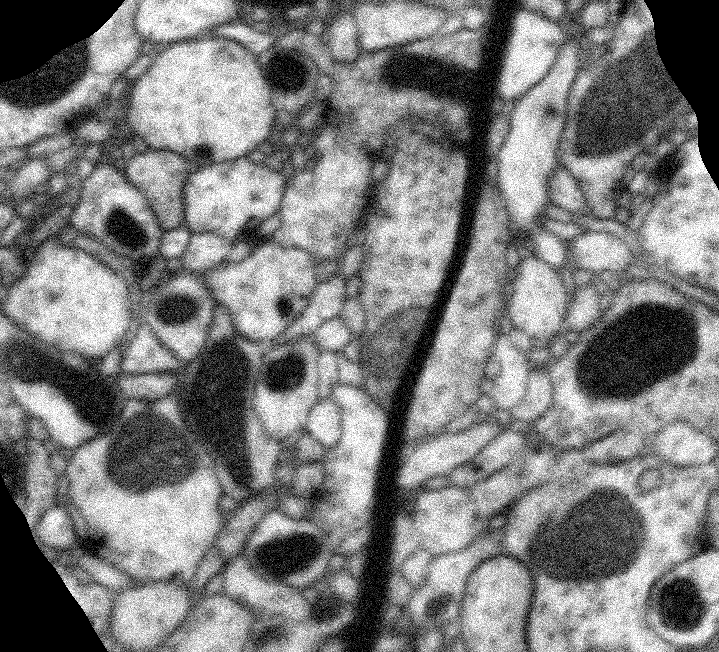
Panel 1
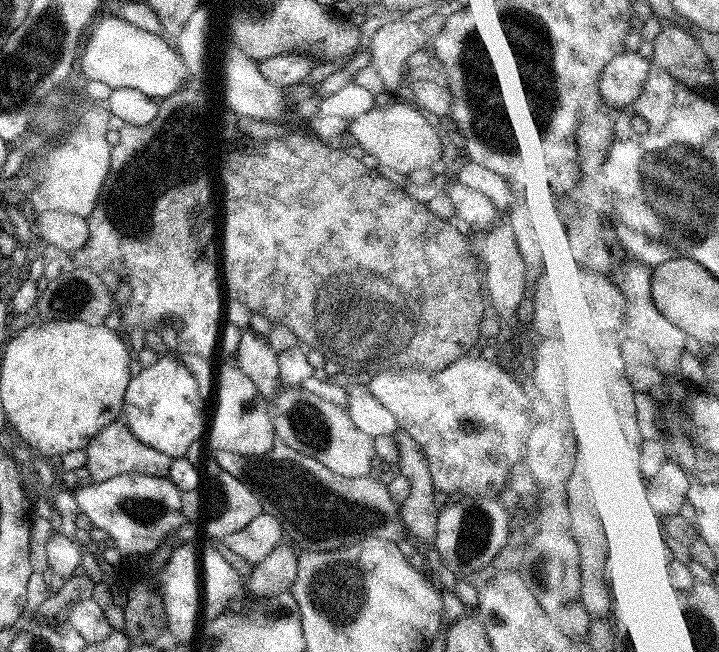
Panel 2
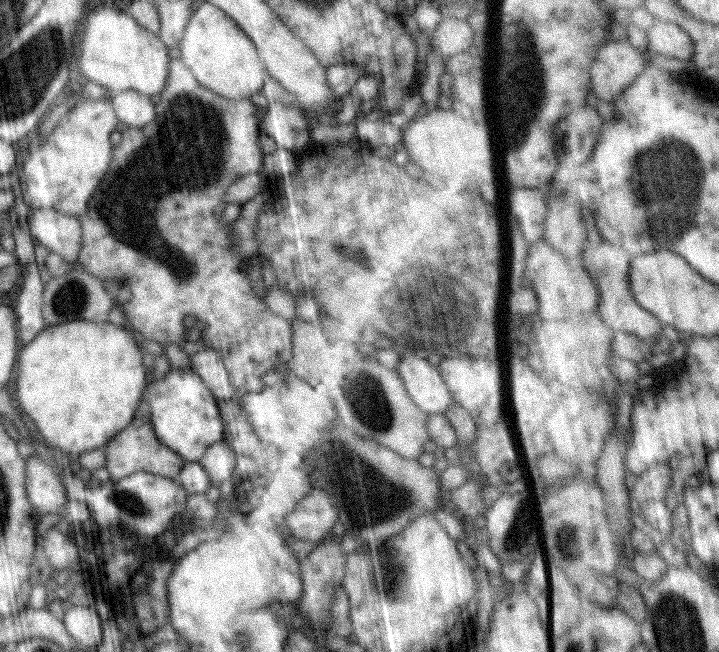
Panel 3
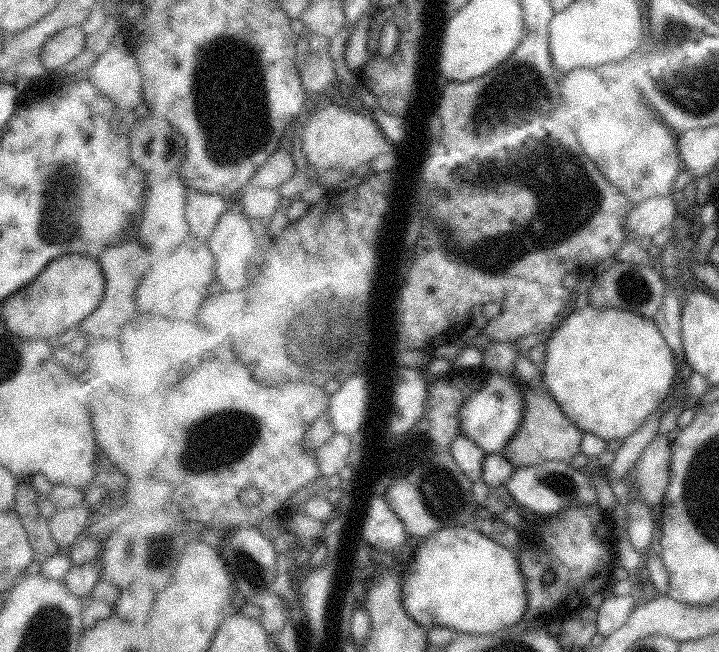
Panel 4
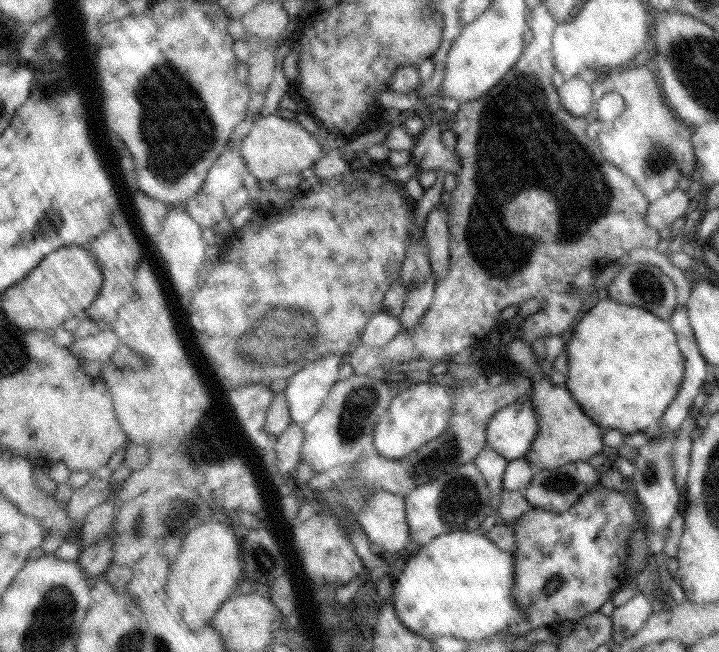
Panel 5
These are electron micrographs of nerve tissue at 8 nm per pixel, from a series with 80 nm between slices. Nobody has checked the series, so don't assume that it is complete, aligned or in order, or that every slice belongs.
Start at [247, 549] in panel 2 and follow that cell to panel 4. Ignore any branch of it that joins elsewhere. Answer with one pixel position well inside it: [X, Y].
[378, 524]

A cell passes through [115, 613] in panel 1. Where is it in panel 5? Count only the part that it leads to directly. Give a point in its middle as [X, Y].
[247, 621]

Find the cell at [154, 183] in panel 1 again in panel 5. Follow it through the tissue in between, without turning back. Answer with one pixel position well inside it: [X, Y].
[566, 437]

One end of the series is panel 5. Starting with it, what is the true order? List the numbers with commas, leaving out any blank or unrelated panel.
5, 4, 3, 2, 1

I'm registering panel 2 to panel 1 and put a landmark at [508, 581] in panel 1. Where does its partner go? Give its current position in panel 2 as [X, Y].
[681, 282]

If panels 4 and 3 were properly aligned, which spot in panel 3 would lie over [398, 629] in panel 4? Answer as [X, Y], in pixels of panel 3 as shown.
[313, 613]

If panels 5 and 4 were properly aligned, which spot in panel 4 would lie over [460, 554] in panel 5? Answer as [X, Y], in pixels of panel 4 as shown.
[455, 549]

